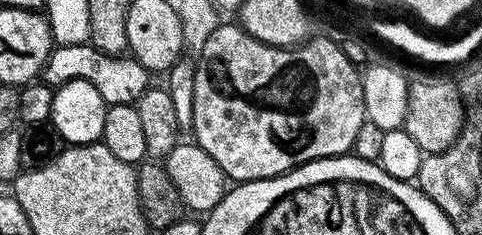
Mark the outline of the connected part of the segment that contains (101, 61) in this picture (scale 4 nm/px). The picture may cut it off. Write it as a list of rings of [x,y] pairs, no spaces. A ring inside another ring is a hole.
[[[82,43],[69,46],[57,45],[43,68],[42,78],[53,88],[66,84],[70,80],[86,80],[94,84],[94,88],[98,88],[98,96],[102,96],[102,100],[109,106],[114,104],[131,106],[137,103],[150,87],[148,81],[150,71],[136,58],[103,54],[91,44]]]

